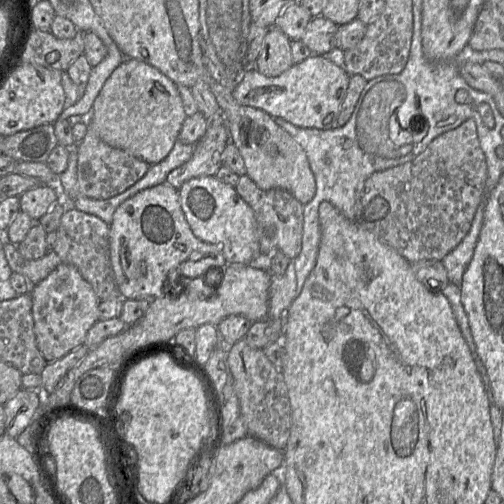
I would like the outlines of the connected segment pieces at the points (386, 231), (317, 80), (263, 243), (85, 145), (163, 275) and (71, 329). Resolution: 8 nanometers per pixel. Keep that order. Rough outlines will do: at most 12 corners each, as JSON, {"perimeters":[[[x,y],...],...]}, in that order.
{"perimeters":[[[468,119],[373,173],[355,222],[441,261],[487,197]],[[311,54],[277,77],[249,66],[232,95],[295,126],[329,130],[350,76]],[[247,174],[235,190],[254,211],[261,255],[302,249],[304,205],[260,189]],[[90,123],[76,146],[77,195],[105,200],[150,167]],[[166,182],[121,203],[110,259],[124,300],[225,276]],[[72,265],[31,286],[47,363],[83,345],[101,301]]]}

